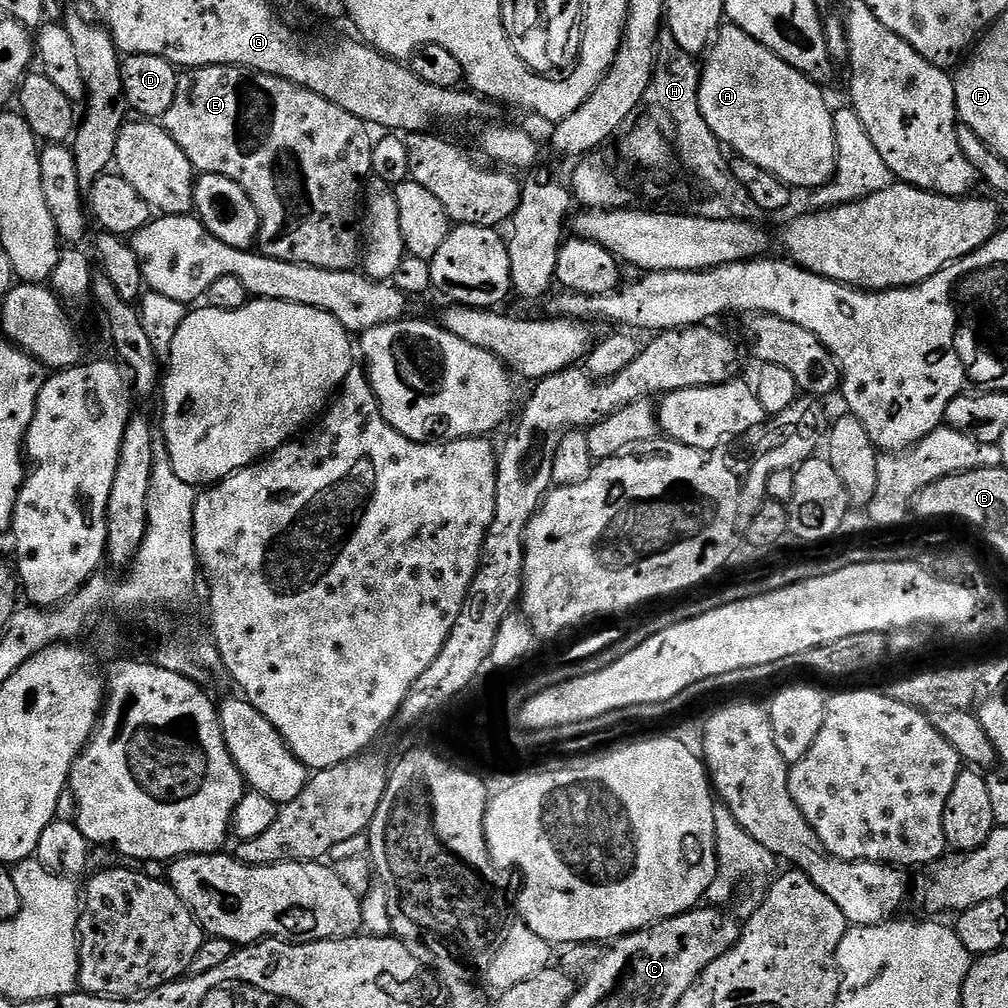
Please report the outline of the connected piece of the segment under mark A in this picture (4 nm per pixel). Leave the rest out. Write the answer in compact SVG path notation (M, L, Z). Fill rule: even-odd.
M728 22L721 27L712 47L703 57L698 106L702 106L702 118L706 118L706 126L714 130L725 149L733 148L736 156L754 162L754 166L762 166L762 170L770 170L770 174L786 182L793 190L815 190L827 184L836 172L834 112L831 107L828 109L824 91L815 80L794 70L794 66L762 46L762 42L750 38L746 30Z

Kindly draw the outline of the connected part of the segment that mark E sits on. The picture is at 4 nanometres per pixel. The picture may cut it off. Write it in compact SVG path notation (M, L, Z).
M211 64L181 71L179 77L178 94L162 117L162 127L182 146L197 173L222 174L250 194L260 219L260 255L322 270L353 271L362 260L362 197L372 176L373 129L310 89L264 72Z

